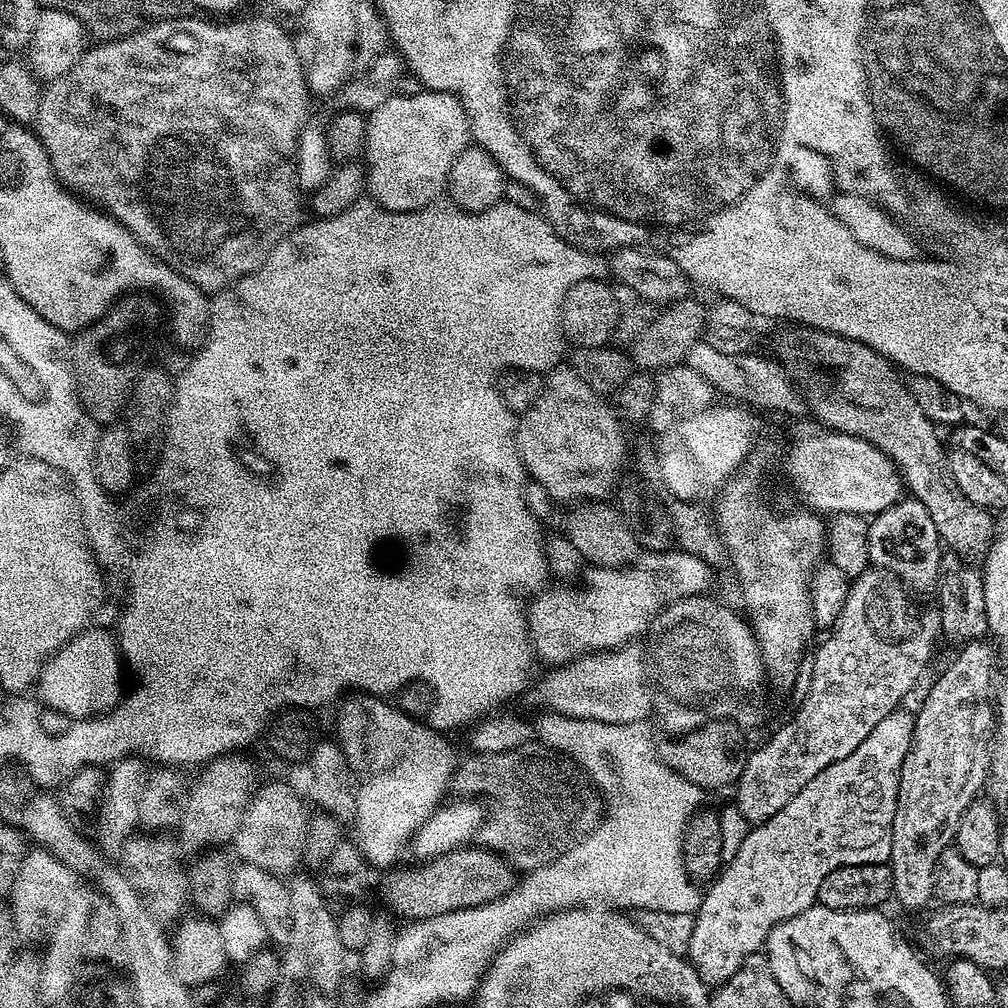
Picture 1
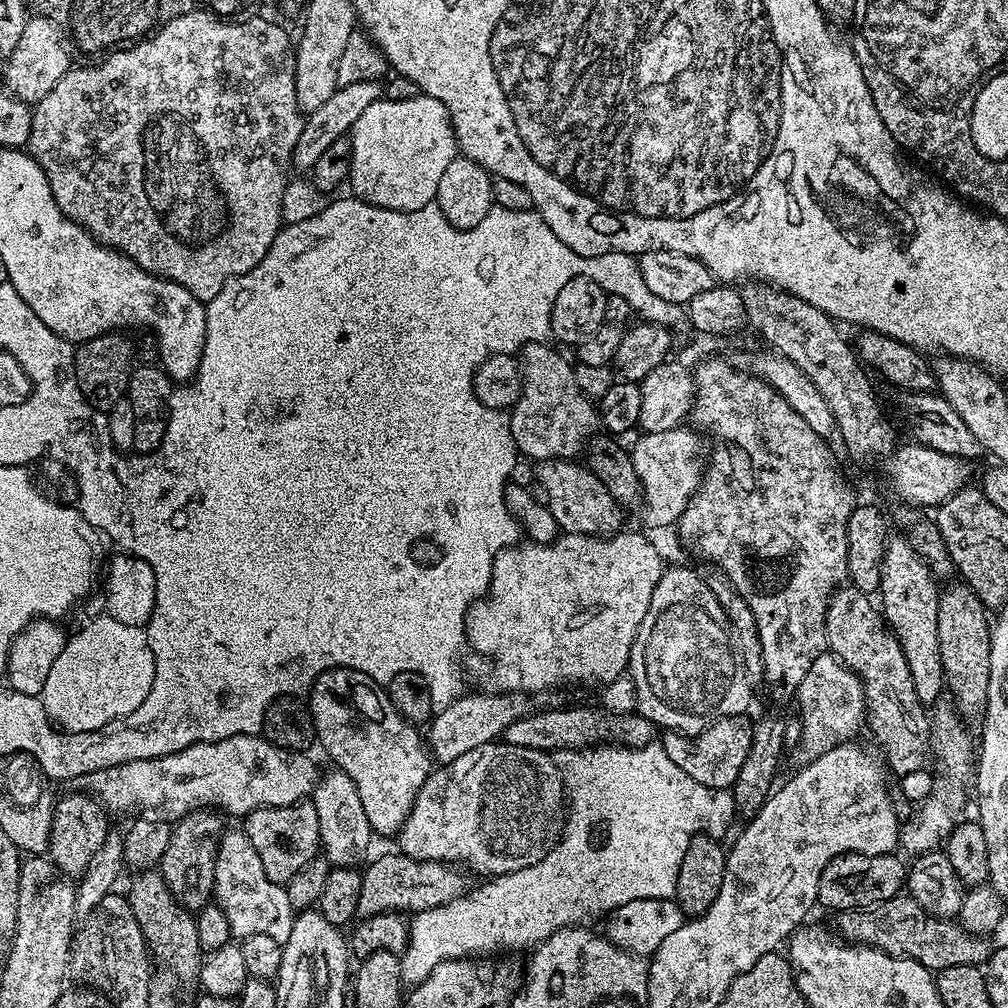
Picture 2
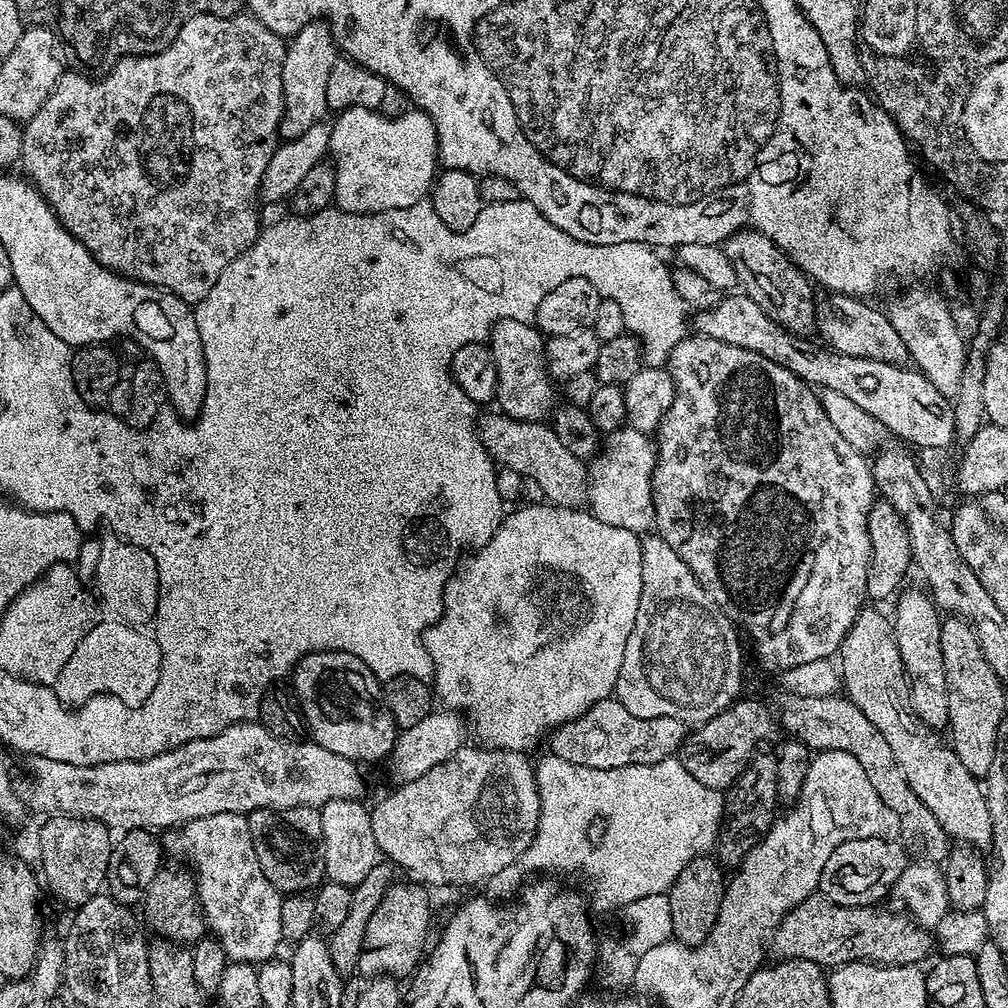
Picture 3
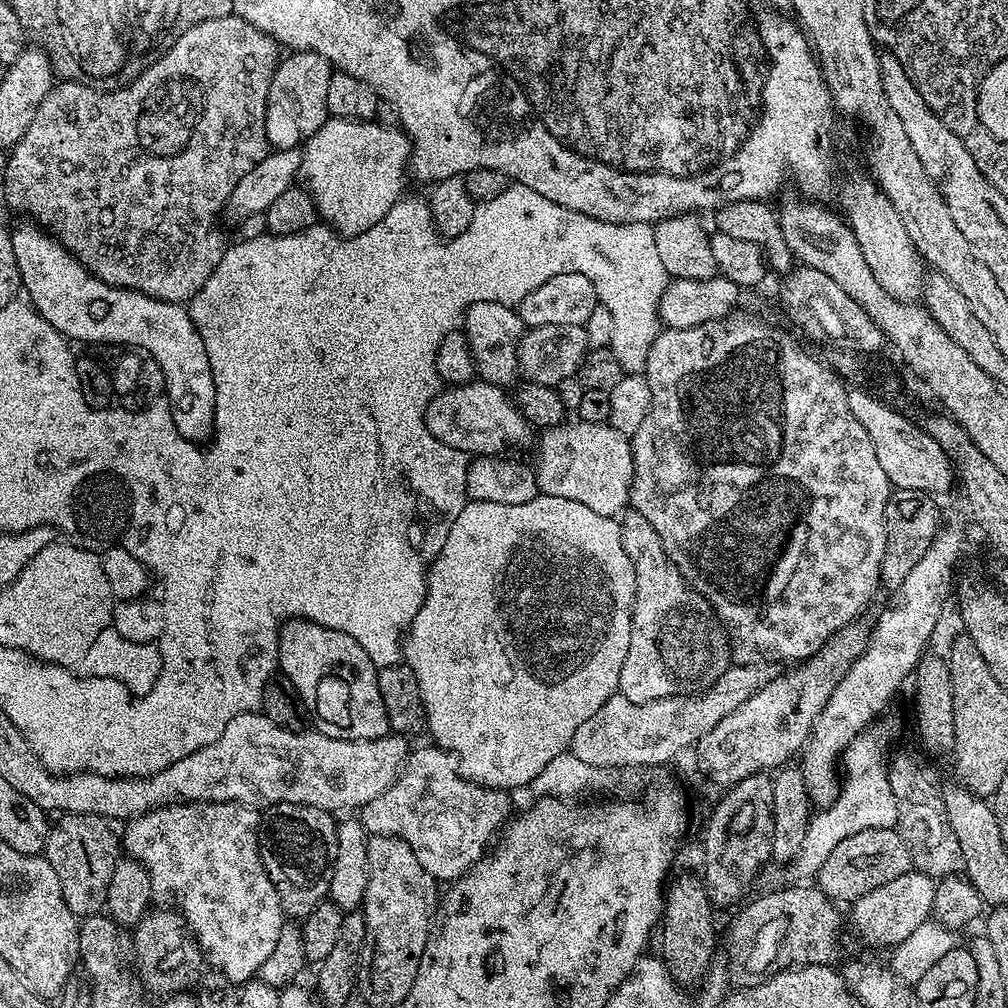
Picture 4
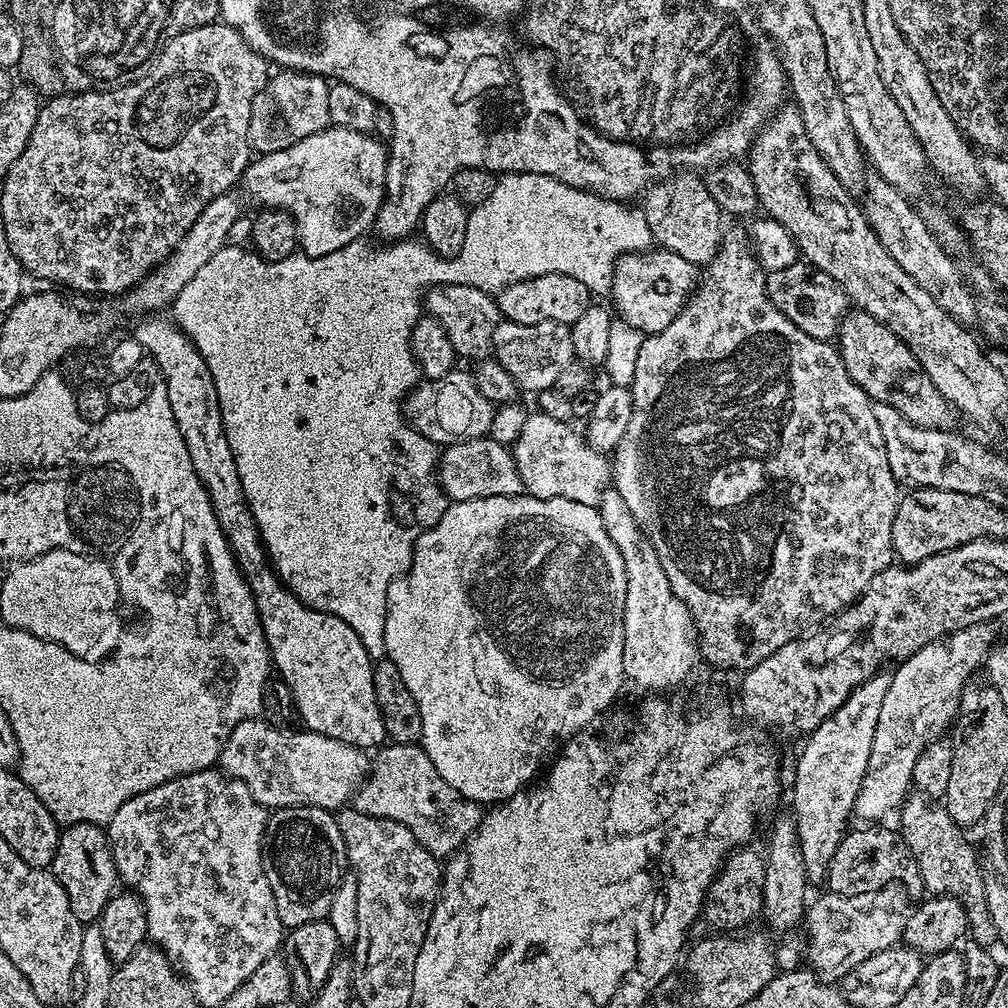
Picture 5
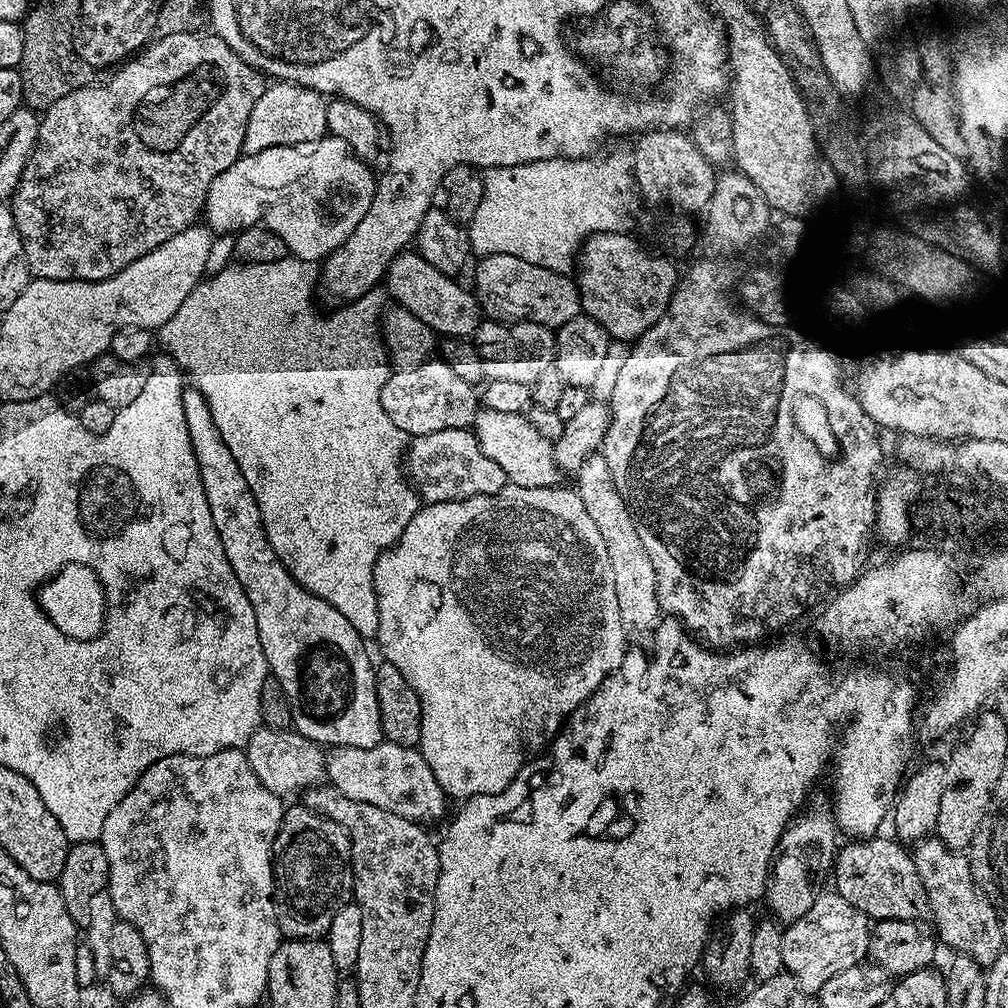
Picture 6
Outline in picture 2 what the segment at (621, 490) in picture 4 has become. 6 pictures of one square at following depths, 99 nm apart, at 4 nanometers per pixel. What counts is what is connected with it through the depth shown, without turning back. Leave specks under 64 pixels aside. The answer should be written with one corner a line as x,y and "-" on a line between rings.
681,426
662,430
661,432
644,432
636,440
636,445
631,445
630,455
634,462
634,470
640,479
643,503
648,503
644,508
644,520
652,528
664,528
675,525
680,515
686,510
692,496
700,489
702,483
702,456
700,460
700,440
691,427

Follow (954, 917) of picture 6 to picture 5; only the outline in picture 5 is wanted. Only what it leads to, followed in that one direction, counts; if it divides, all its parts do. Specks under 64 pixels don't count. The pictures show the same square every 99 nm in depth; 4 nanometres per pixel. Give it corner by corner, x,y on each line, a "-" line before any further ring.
923,794
909,795
900,805
898,815
900,815
898,831
908,849
912,851
912,857
918,862
918,870
924,879
925,889
932,894
947,894
962,902
966,910
971,939
985,946
995,945
997,939
994,922
986,906
985,869
982,867
981,857
980,860
976,857
971,842
964,837
967,836
965,829
952,821
947,808

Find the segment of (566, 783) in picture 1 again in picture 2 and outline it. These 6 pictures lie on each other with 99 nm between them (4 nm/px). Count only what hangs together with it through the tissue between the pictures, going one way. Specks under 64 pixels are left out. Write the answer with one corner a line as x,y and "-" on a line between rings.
493,742
486,746
478,746
475,750
469,750
466,754
462,754
462,758
454,758
454,762
433,767
432,771
428,773
426,782
422,782
422,790
418,790
418,794
414,798
414,806
410,810
406,822
400,827
398,848
403,855
415,860
433,860
443,864
463,866
469,873
477,872
480,878
510,874
514,870
526,870
530,866
542,862
542,858
546,858
546,854
559,841
562,835
560,807
565,807
565,804
564,780
560,776
557,761
549,753
542,750
526,750
526,746
510,746
503,742

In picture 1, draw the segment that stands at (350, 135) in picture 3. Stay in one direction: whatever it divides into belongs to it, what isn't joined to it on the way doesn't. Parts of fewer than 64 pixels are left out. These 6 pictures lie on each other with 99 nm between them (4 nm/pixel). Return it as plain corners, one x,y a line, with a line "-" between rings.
425,90
414,97
394,95
378,110
367,113
368,129
364,156
366,163
366,192
375,203
387,212
419,212
428,204
441,199
448,187
448,175
462,150
470,146
472,131
468,125
468,115
457,96
449,92

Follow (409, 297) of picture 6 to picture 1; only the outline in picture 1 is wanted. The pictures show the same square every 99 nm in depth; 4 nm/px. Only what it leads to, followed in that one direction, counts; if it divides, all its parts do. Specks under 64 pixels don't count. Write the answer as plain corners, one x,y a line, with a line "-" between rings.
571,366
551,369
539,398
523,412
516,426
516,445
525,473
546,486
546,494
557,505
571,500
607,501
608,495
617,491
625,471
624,432
619,423
613,405
590,390

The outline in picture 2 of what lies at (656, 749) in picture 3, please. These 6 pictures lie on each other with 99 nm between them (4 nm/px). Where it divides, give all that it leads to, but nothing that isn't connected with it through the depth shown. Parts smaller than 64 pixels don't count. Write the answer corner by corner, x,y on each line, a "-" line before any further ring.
603,707
596,708
552,708
549,712
533,711
527,716
520,717
510,726
506,726
502,740
510,746
526,746
526,750
542,750
549,754
559,754
565,750
583,750
601,742
615,742
620,746
640,748
644,744
653,743
657,739
656,725
639,714
621,714
619,712
605,712

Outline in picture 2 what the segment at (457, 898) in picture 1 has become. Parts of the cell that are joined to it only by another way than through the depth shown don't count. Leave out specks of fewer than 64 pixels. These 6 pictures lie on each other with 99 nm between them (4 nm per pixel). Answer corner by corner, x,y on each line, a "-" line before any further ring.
396,850
378,857
370,864
363,869
362,890
358,893
356,915
360,918
376,916
389,910
405,910
404,908
409,908
409,913
412,914
430,910
434,906
454,902
454,898
464,895
470,888
467,880
469,877
459,867
433,860
415,860

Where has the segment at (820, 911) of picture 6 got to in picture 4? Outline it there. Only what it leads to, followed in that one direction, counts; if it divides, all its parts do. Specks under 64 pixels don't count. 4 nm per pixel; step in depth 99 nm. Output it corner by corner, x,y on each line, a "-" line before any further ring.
913,870
851,901
852,928
857,938
864,944
873,944
885,950
906,942
906,938
910,938
910,934
914,934
914,930
918,930
918,926
922,926
933,915
936,886
937,881
933,877

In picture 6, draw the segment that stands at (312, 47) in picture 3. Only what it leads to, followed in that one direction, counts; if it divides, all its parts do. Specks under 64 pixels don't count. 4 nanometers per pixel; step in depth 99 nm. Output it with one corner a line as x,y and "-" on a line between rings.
272,82
267,85
262,94
262,98
258,98
258,102
254,102
254,110
250,110
250,122
246,122
246,138
244,139
244,152
247,154
258,154
262,150
270,150
270,146
290,146
298,142
314,142
321,140
324,136
329,135
328,127
326,126
326,106
328,100
321,96
319,92
310,90
301,84
290,84
287,82

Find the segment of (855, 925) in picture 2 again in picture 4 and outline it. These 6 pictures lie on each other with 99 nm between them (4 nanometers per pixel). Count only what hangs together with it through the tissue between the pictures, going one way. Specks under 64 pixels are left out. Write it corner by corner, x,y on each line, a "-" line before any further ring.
818,886
796,887
800,888
784,888
781,892
760,896
750,904
745,903
729,924
726,976
731,983
732,980
736,983
733,985
737,989
758,986
788,968
837,963
840,912
836,908
839,907

